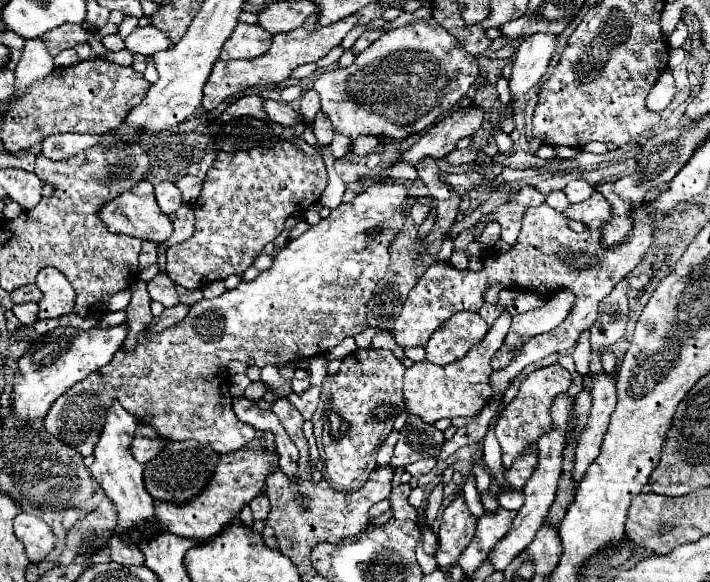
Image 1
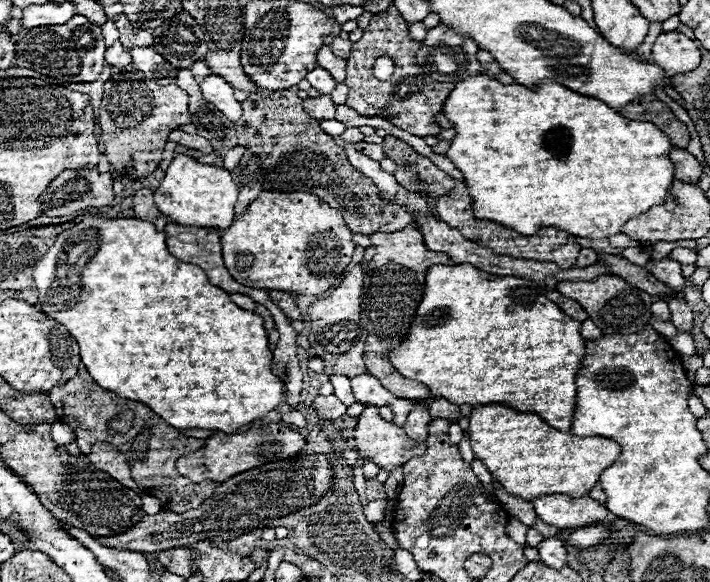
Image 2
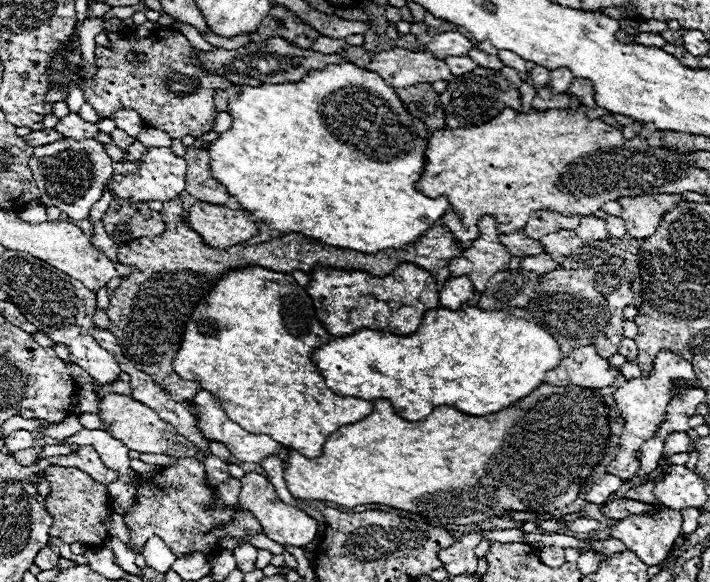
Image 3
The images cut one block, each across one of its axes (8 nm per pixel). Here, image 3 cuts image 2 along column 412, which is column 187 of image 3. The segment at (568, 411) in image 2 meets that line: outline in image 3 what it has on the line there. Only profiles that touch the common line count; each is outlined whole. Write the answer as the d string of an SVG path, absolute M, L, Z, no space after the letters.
M256 266L232 270L232 274L224 274L204 296L204 302L192 310L192 318L186 322L184 338L174 358L174 370L180 378L200 382L200 388L214 394L226 416L244 430L266 434L308 458L316 458L322 454L322 446L332 432L372 412L370 400L334 394L318 368L310 362L314 348L328 340L330 336L316 318L310 294L290 274L274 274L272 270L260 270Z

